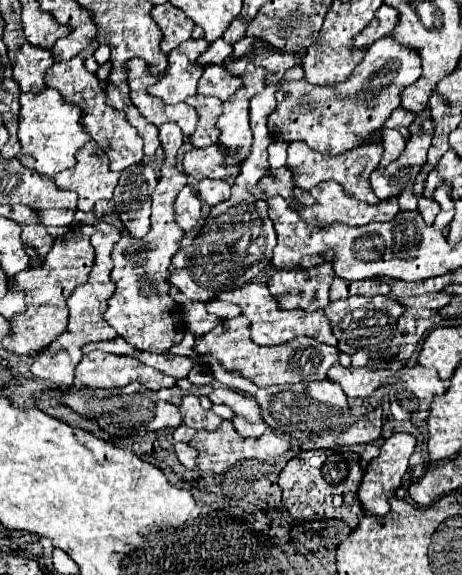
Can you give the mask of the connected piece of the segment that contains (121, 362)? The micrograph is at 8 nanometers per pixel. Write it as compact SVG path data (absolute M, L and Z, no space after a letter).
M90 351L82 357L82 361L78 363L76 367L76 379L78 383L82 383L84 387L92 387L92 389L124 389L128 383L132 381L138 381L142 383L144 387L152 389L152 391L158 391L162 387L172 387L176 385L176 379L154 369L154 367L148 367L144 363L140 363L138 359L134 357L128 357L128 355L114 355L114 353L106 353L106 351Z

